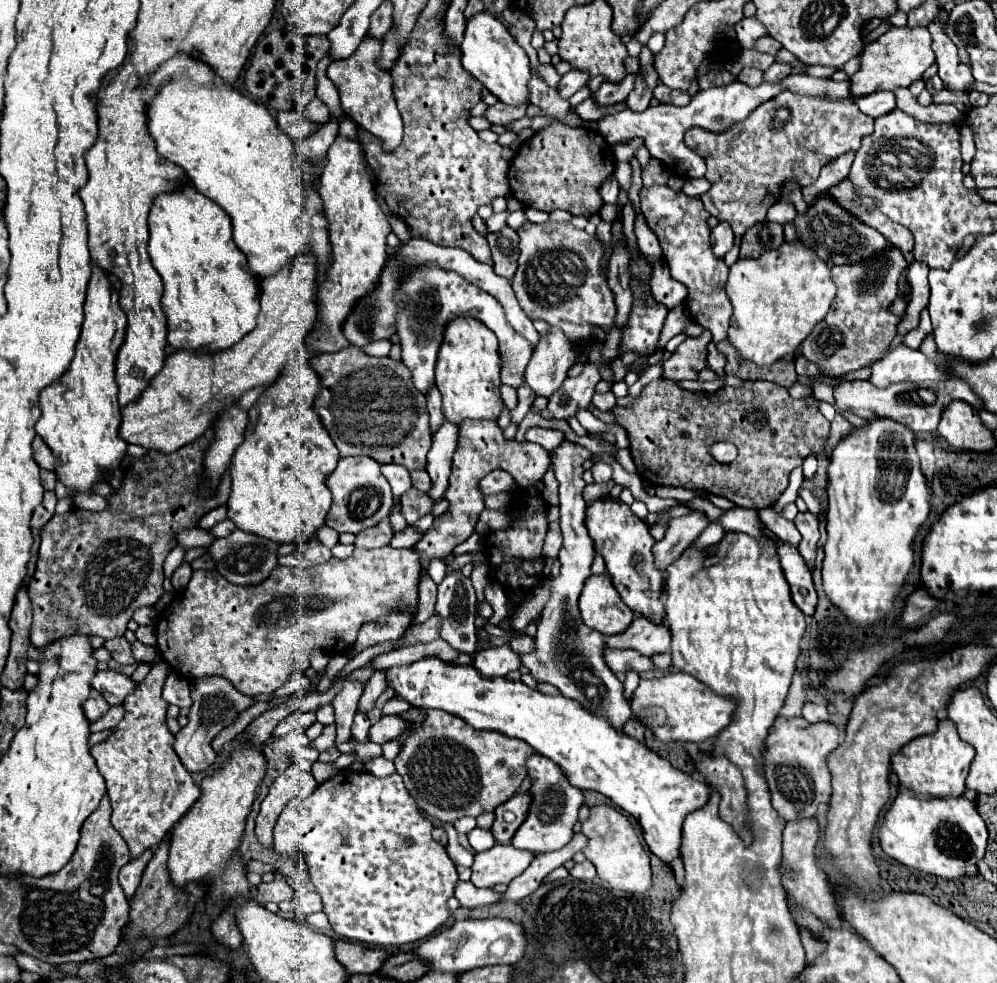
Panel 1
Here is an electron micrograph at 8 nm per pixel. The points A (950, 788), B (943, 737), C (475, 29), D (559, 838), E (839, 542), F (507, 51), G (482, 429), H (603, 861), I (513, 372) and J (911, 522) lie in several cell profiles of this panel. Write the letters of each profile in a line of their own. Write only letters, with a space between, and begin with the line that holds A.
A B
C F
D
E J
G
H
I

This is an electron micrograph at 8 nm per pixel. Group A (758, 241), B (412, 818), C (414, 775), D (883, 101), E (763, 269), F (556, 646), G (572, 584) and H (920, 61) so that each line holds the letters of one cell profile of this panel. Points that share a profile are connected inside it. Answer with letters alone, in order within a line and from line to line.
A
B
C
D
E
F G
H

